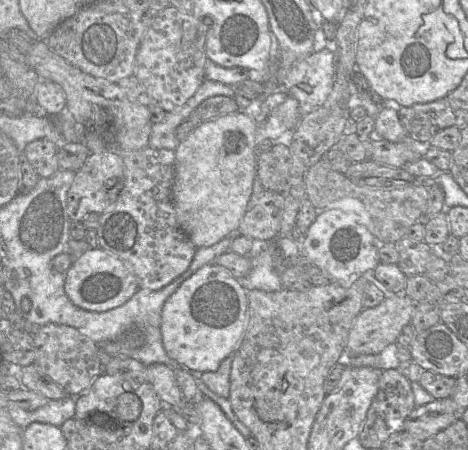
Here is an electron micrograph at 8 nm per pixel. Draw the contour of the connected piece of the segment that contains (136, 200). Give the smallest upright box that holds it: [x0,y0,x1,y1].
[97,146,197,290]

